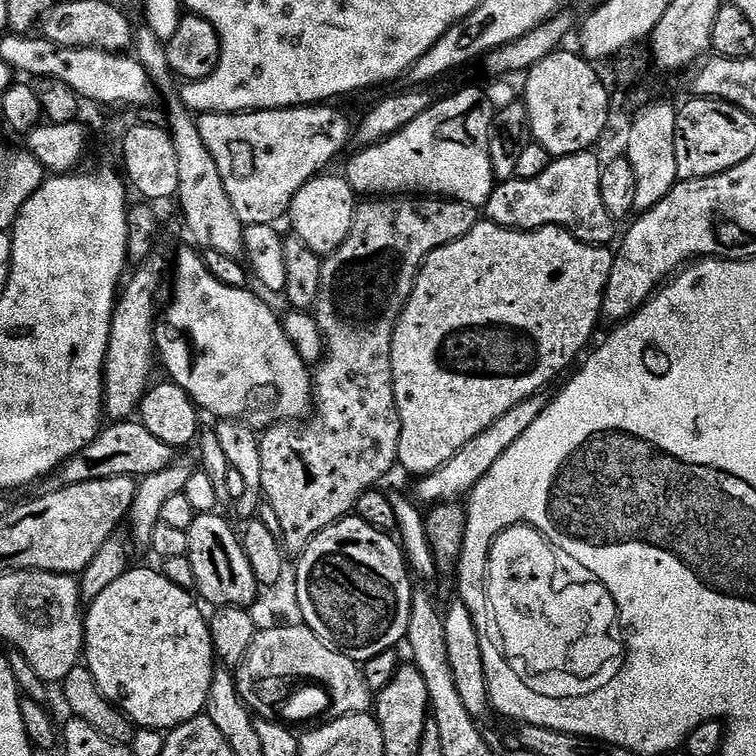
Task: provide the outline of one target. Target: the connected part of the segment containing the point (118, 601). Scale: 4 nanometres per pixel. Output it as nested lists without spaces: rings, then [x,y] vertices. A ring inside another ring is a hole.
[[[136,566],[129,567],[128,571],[122,574],[122,578],[110,582],[110,586],[106,586],[106,590],[102,590],[102,594],[87,605],[84,617],[84,651],[82,653],[86,667],[94,674],[94,682],[98,682],[106,699],[112,701],[121,712],[125,712],[137,729],[154,728],[158,732],[167,733],[179,724],[195,720],[207,709],[212,679],[215,678],[218,671],[218,661],[216,651],[212,648],[212,630],[209,621],[206,616],[204,620],[199,606],[201,607],[192,592],[174,586],[174,582],[170,582],[170,578],[166,578],[163,571],[156,569],[155,572],[152,568],[136,568]]]

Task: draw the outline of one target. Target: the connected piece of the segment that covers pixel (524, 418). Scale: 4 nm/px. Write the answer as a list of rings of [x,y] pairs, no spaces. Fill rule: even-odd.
[[[537,394],[528,400],[523,400],[518,406],[506,410],[506,414],[502,414],[502,418],[498,418],[498,422],[494,422],[486,430],[482,430],[482,434],[478,434],[478,438],[466,442],[466,446],[462,446],[462,450],[458,450],[458,454],[454,454],[454,458],[450,458],[450,462],[446,462],[437,472],[432,472],[429,476],[419,477],[415,481],[415,499],[421,505],[428,504],[427,506],[463,501],[463,496],[465,499],[475,490],[478,482],[482,482],[482,478],[486,478],[486,474],[490,474],[494,462],[498,462],[498,458],[502,458],[502,454],[506,454],[506,450],[510,450],[510,446],[514,446],[514,442],[518,442],[522,434],[541,416],[548,405],[547,401],[542,399],[544,398]]]

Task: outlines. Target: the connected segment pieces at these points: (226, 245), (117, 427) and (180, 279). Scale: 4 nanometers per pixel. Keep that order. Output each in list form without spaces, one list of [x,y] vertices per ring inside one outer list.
[[[180,98],[169,102],[166,115],[174,154],[178,154],[178,201],[184,211],[184,224],[189,234],[197,240],[195,243],[201,249],[212,249],[218,254],[235,258],[243,257],[246,225],[240,221],[238,214],[234,214],[230,194],[226,194],[226,186],[222,186],[222,174],[218,174],[218,165],[214,163],[214,158],[210,158],[206,142],[202,142],[202,134],[196,125],[197,117]]]
[[[129,418],[109,423],[83,451],[60,465],[54,480],[57,480],[55,482],[57,485],[67,486],[123,476],[143,478],[150,474],[165,472],[167,468],[173,467],[172,456],[174,456],[173,448],[166,446],[166,442],[154,438],[154,434],[150,434],[150,430],[146,430],[146,426],[140,423],[139,419]]]
[[[192,248],[182,249],[176,256],[176,264],[174,260],[176,281],[172,284],[172,305],[165,316],[163,313],[156,333],[158,356],[162,368],[164,364],[172,375],[171,383],[186,390],[197,409],[208,411],[221,421],[239,421],[253,430],[267,430],[281,422],[303,421],[303,416],[314,408],[314,376],[285,334],[281,317],[272,313],[266,301],[247,292],[247,287],[224,285],[207,268],[203,255]]]

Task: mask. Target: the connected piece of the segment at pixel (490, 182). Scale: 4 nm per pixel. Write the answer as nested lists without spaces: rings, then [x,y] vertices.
[[[483,91],[456,92],[453,96],[446,97],[445,100],[437,99],[431,108],[427,108],[425,112],[418,114],[418,118],[414,118],[414,122],[410,122],[410,126],[406,126],[389,140],[384,140],[381,144],[375,144],[369,148],[357,151],[357,156],[348,164],[348,172],[346,171],[347,182],[357,194],[364,195],[365,192],[365,197],[368,198],[408,198],[413,194],[423,194],[428,198],[457,200],[463,204],[474,206],[478,210],[483,209],[487,205],[488,199],[492,196],[492,189],[498,183],[498,177],[492,173],[492,119],[495,116],[498,116],[497,109],[492,107],[490,98]]]

